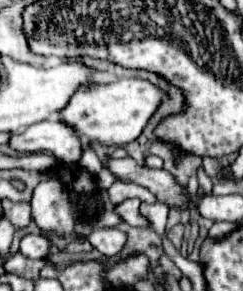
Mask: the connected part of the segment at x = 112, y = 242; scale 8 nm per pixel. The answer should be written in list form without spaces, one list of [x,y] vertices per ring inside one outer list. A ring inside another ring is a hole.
[[[95,228],[89,236],[87,236],[89,244],[99,250],[103,256],[117,256],[125,242],[127,242],[127,234],[117,230],[117,228]]]

